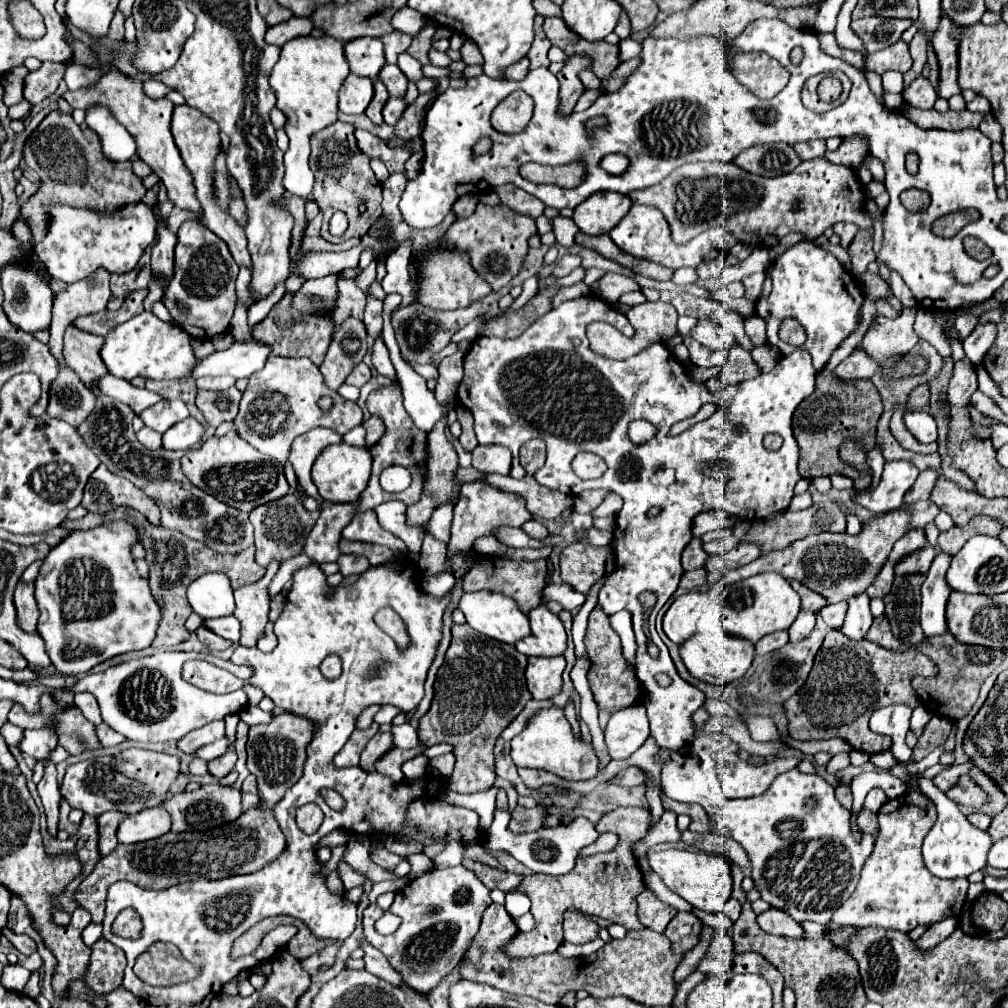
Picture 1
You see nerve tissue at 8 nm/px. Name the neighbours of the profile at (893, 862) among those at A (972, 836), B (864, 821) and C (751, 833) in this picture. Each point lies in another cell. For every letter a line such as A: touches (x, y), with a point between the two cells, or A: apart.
A: touches (926, 836)
B: touches (877, 825)
C: touches (858, 882)

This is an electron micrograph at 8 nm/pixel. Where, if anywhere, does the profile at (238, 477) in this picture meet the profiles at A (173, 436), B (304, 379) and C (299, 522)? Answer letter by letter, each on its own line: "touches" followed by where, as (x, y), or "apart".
A: touches (193, 447)
B: touches (256, 449)
C: touches (270, 501)

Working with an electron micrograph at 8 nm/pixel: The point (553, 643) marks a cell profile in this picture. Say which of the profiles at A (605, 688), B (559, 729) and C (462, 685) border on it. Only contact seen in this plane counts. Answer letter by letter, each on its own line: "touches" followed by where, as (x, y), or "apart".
A: apart
B: apart
C: touches (520, 652)

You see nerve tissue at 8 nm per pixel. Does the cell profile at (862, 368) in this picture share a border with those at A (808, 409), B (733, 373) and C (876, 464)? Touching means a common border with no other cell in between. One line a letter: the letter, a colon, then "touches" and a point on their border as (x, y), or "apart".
A: touches (849, 379)
B: apart
C: apart

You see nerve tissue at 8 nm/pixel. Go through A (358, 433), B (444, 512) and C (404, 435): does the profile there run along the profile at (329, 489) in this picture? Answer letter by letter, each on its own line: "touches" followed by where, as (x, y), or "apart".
A: touches (353, 445)
B: apart
C: touches (369, 475)

